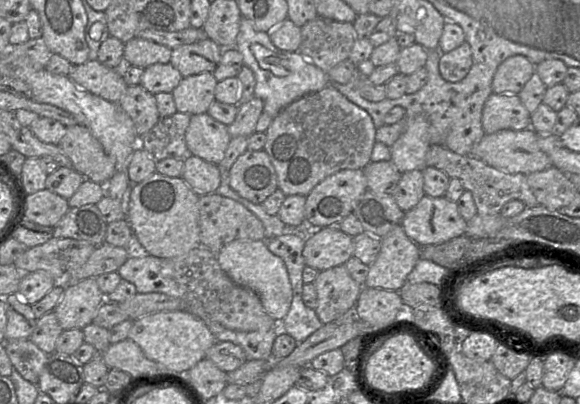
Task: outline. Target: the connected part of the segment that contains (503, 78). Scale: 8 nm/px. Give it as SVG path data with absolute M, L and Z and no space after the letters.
M514 55L503 61L497 68L492 91L495 94L515 94L521 92L535 72L536 65L525 56Z

